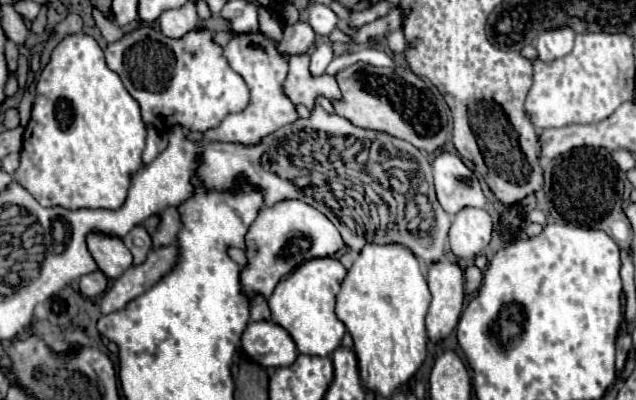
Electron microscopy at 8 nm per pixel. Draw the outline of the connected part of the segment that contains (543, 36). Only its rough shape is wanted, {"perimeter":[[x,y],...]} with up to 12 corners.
{"perimeter":[[571,26],[543,30],[535,48],[549,60],[569,54],[575,40]]}

